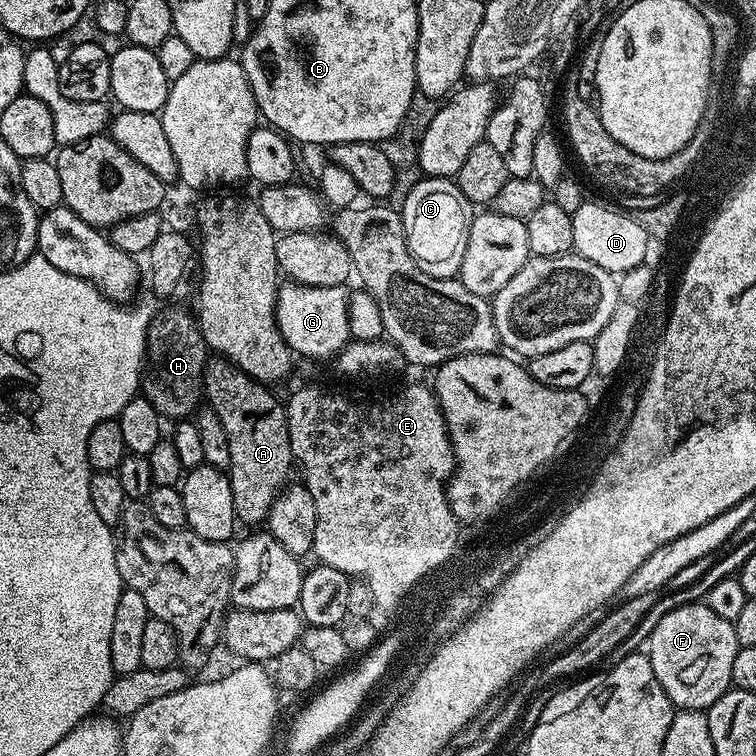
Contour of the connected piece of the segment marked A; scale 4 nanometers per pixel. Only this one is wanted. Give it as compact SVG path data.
M223 358L209 359L208 367L204 369L203 395L206 397L207 407L212 408L222 422L230 444L230 464L226 471L232 482L236 518L241 525L263 525L268 519L270 506L289 483L288 475L291 474L292 468L294 472L294 457L288 433L288 414L282 400L272 392L275 391L271 387L261 384L258 380L250 379L242 369L236 368Z

